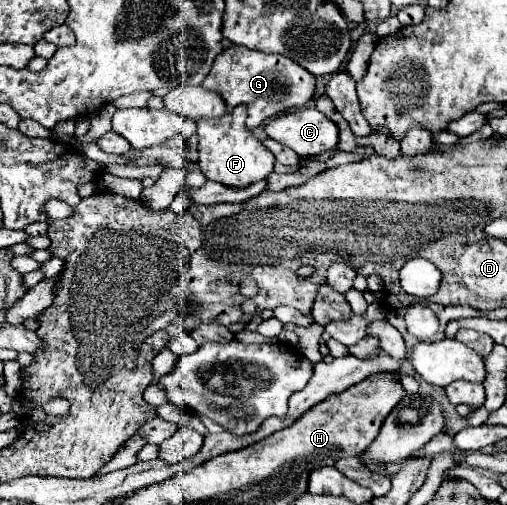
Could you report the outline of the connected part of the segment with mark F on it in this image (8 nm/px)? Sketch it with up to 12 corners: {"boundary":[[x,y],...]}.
{"boundary":[[236,107],[198,121],[198,167],[244,189],[268,179],[274,157]]}

